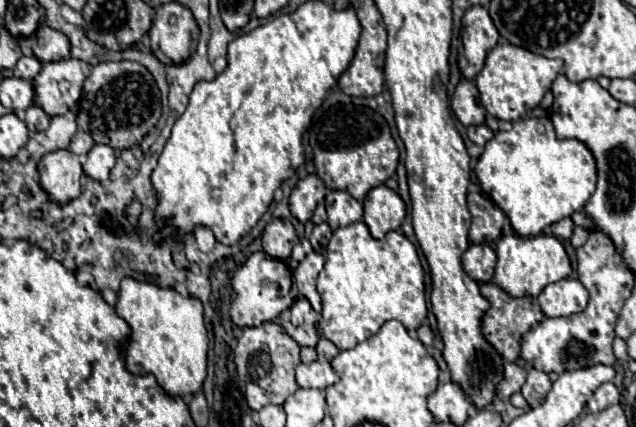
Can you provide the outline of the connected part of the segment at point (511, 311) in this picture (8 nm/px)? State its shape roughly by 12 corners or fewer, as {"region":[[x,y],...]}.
{"region":[[481,284],[481,332],[507,362],[543,318],[537,300]]}

